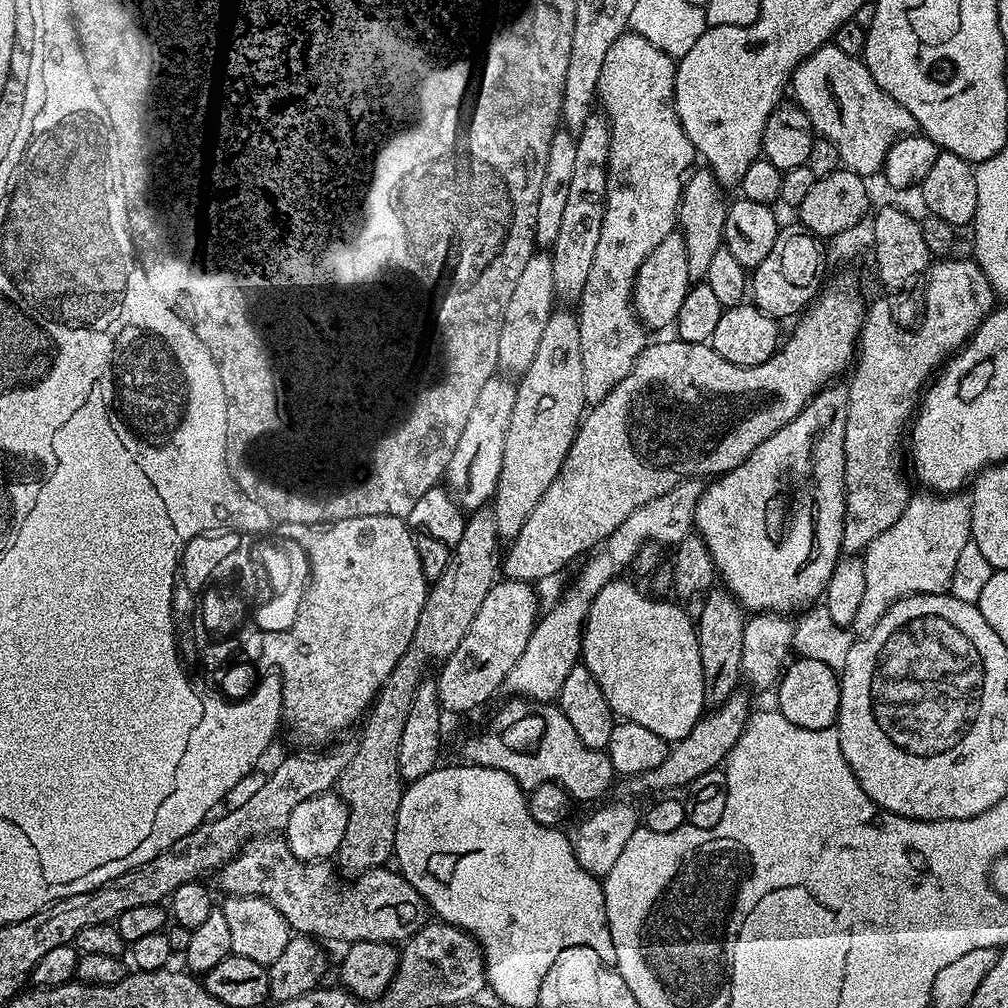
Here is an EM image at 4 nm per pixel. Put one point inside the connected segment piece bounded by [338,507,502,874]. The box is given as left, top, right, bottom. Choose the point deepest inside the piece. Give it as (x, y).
(371, 787)

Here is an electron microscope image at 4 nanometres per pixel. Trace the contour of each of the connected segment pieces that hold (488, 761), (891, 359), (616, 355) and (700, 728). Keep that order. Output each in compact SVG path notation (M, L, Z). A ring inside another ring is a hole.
M508 698L493 714L492 724L465 738L460 752L467 763L506 770L525 790L543 784L560 784L576 802L603 801L612 788L612 779L618 776L607 751L586 746L560 707L542 700Z
M957 258L937 259L932 267L928 269L926 279L924 280L924 311L915 326L904 328L897 322L894 318L894 314L890 314L890 306L888 305L887 299L879 298L880 300L876 300L873 304L869 303L867 305L864 314L864 324L860 327L858 355L855 357L854 367L850 372L852 381L847 381L846 384L848 389L848 405L846 406L846 470L844 471L844 533L842 534L842 549L845 553L863 553L864 547L870 542L874 542L874 538L878 538L878 534L882 534L882 530L890 530L890 526L894 526L894 522L898 522L898 517L902 515L902 510L906 510L906 506L910 499L910 491L908 492L908 484L904 481L904 468L906 472L906 452L905 449L904 452L900 449L900 443L902 443L903 440L905 443L906 433L910 428L910 421L915 417L916 409L920 407L922 393L927 389L933 377L937 375L942 362L955 356L976 332L976 327L992 313L993 308L997 307L998 297L996 292L990 286L986 274L982 274L982 270L977 266L975 259L956 259Z
M631 30L625 31L624 35L619 36L610 46L610 50L606 50L606 58L602 62L602 72L599 74L596 95L599 107L601 104L604 108L602 112L610 129L608 193L604 199L601 229L598 230L598 246L594 249L594 266L590 266L590 275L586 278L586 286L582 286L582 294L578 301L578 307L575 309L576 321L578 322L578 342L582 342L582 390L584 391L584 399L589 405L604 400L606 394L610 394L613 386L622 382L622 378L626 378L626 374L630 374L634 362L640 357L646 346L646 339L644 340L646 329L641 324L640 317L636 315L635 308L632 307L632 282L635 280L644 259L654 250L654 246L658 246L658 242L662 242L662 238L666 238L677 227L680 195L684 193L684 182L689 173L693 171L698 160L696 147L690 142L690 138L686 138L686 130L680 125L680 119L676 113L676 66L677 61L673 57L667 56L665 52L658 50L658 46L646 42L646 38L642 38L637 32Z
M738 690L726 702L719 704L717 708L705 711L699 722L686 734L686 738L675 741L668 749L666 762L662 766L654 766L646 774L629 779L628 788L632 792L656 792L652 794L668 794L671 788L687 789L694 778L698 778L707 772L715 772L727 761L734 742L742 734L742 730L748 725L750 707L748 700L743 696L743 691Z

